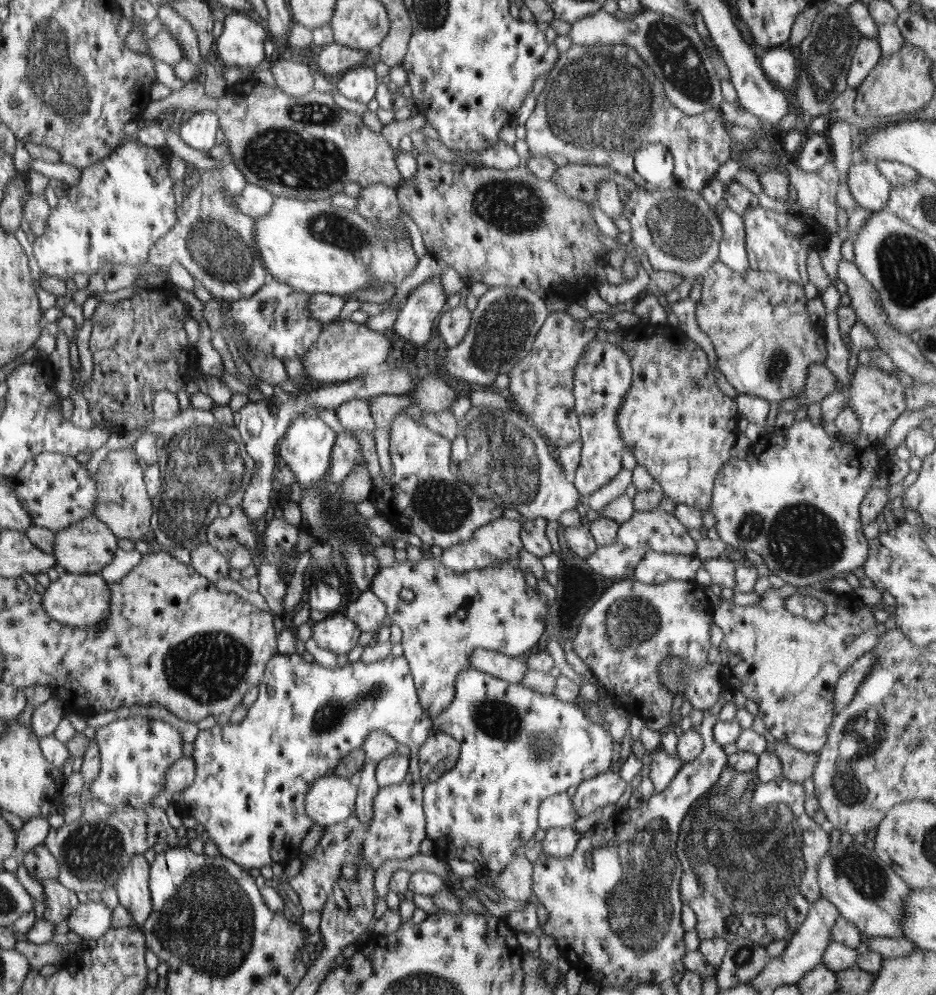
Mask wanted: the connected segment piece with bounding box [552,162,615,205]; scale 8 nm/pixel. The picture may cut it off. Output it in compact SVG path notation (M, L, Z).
M568 163L564 167L557 167L552 181L562 188L568 196L591 205L596 202L596 191L602 180L609 180L615 170L606 166Z

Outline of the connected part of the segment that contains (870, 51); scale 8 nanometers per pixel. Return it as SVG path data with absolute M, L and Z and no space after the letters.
M861 37L847 76L847 86L857 89L881 59L879 39Z

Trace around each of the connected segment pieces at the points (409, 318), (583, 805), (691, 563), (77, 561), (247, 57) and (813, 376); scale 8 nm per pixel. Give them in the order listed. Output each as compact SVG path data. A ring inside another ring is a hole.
M440 275L427 278L409 293L392 327L393 332L414 348L422 348L432 334L434 320L447 310L447 297Z
M611 770L586 778L579 784L576 794L571 799L572 808L580 818L592 814L602 806L613 805L624 794L626 784L627 782L618 773Z
M650 551L633 570L632 578L646 584L666 581L692 581L703 565L696 554L666 554Z
M96 514L75 522L68 528L58 530L55 537L53 553L58 564L70 574L96 574L108 566L119 548L116 544L117 535L110 527L97 518Z
M228 11L223 24L223 31L215 40L218 58L228 67L258 67L264 60L264 44L268 38L264 28L250 20L246 12Z
M814 363L809 366L805 389L801 396L789 398L778 403L779 412L789 412L798 409L803 404L821 402L821 400L836 390L836 375L825 365L825 363Z

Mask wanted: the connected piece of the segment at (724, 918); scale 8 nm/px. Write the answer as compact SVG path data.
M726 765L716 784L690 808L684 817L677 842L677 855L684 866L679 889L683 904L690 906L697 916L694 930L701 942L724 938L730 944L740 938L752 940L766 948L772 942L782 939L772 928L772 922L778 924L776 928L786 930L784 934L790 937L793 937L792 932L797 932L800 924L798 912L788 914L788 910L796 908L794 900L798 898L796 894L800 892L802 884L802 864L804 874L810 868L818 872L819 860L830 848L829 833L806 814L805 800L805 790L800 783L793 783L783 776L763 783L755 770L738 772Z

